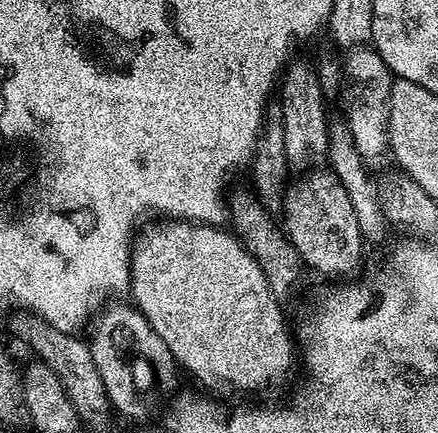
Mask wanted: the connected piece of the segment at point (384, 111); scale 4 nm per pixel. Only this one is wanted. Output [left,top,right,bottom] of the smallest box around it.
[341,45,393,165]

